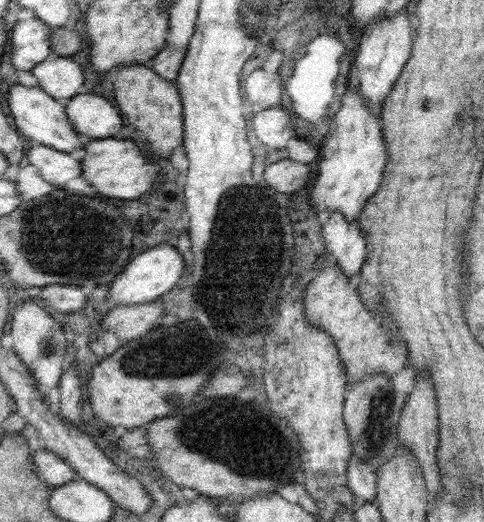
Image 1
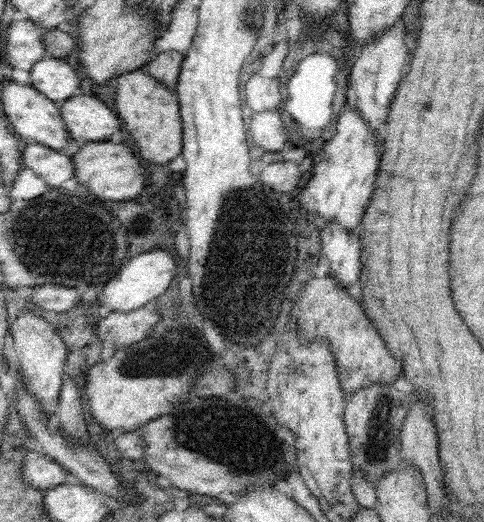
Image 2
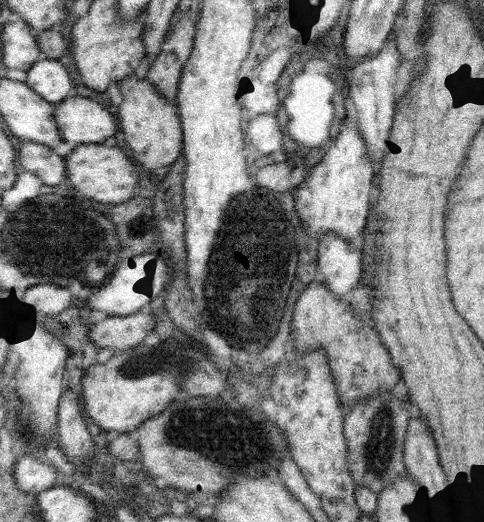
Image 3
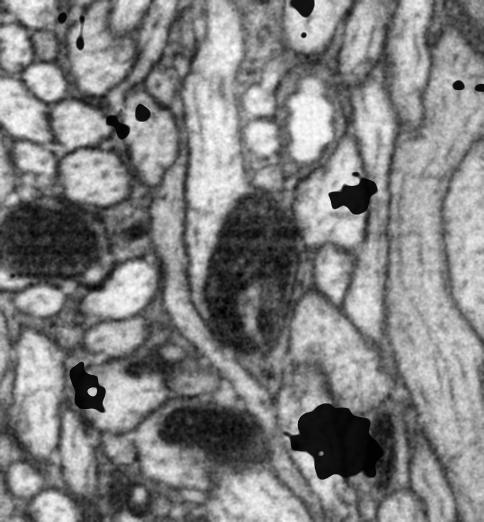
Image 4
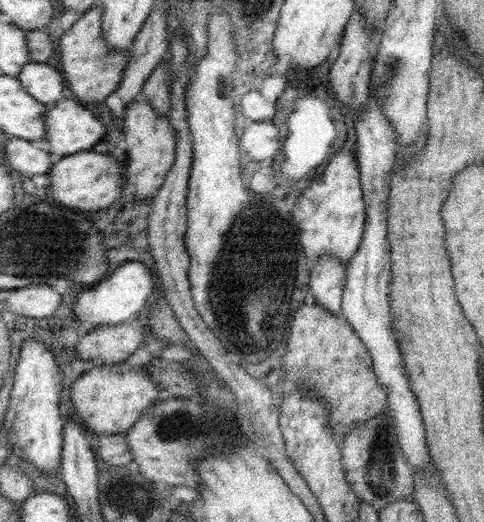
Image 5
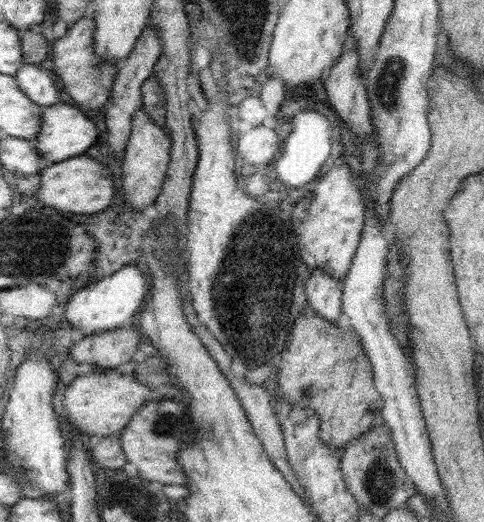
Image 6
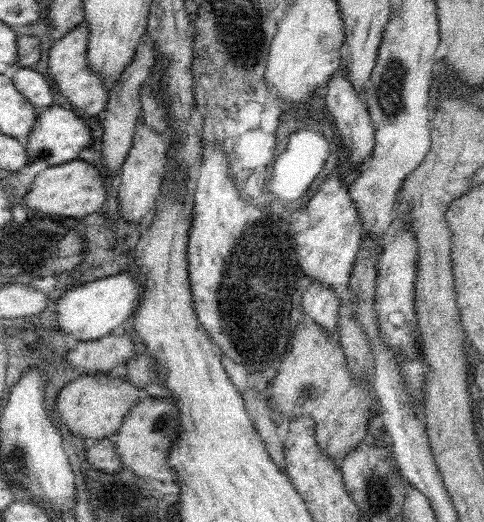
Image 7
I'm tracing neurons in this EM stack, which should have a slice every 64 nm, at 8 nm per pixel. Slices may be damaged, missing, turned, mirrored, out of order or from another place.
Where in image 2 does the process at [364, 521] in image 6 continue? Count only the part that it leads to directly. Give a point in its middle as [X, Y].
[399, 500]

